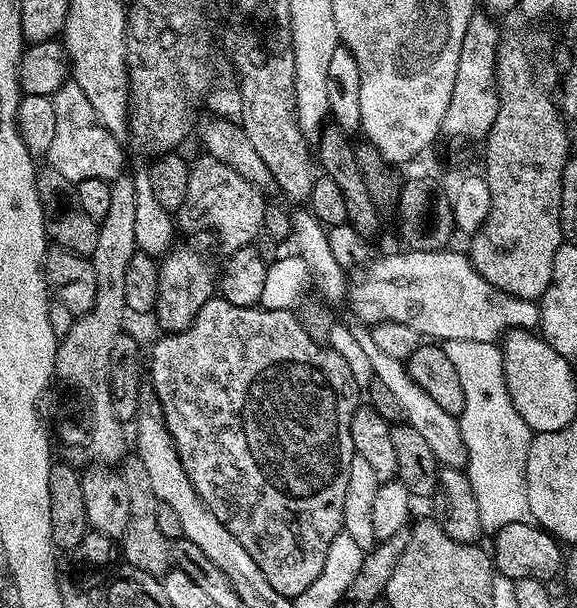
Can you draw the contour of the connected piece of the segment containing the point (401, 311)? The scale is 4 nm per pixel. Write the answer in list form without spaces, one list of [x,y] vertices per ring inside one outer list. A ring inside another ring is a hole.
[[[454,248],[432,252],[403,249],[401,253],[390,254],[379,262],[371,261],[365,271],[366,278],[349,287],[348,307],[350,306],[357,321],[365,324],[376,322],[408,324],[408,328],[412,328],[412,332],[416,332],[423,339],[442,342],[474,340],[497,343],[511,330],[533,331],[539,325],[537,301],[520,300],[511,294],[500,292],[500,288],[488,284],[488,280],[484,280],[484,276],[476,272],[476,268],[465,253],[457,254]]]

